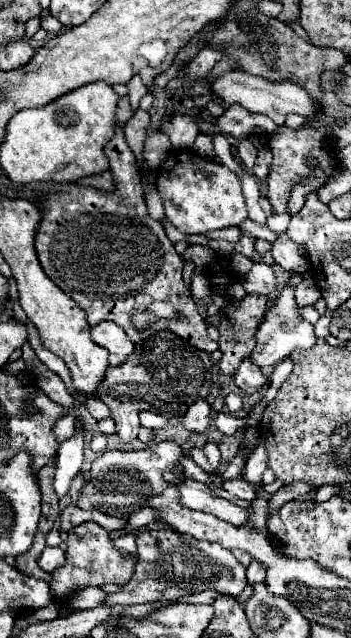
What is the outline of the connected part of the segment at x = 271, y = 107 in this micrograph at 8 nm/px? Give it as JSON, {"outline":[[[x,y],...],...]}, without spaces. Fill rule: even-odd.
{"outline":[[[230,69],[224,75],[216,77],[210,83],[210,91],[224,101],[224,105],[242,105],[246,111],[250,113],[264,113],[268,115],[276,125],[284,125],[284,119],[288,113],[296,113],[302,117],[312,117],[312,119],[320,119],[320,111],[314,107],[312,97],[306,93],[304,87],[300,87],[298,83],[290,83],[290,81],[266,81],[264,77],[258,75],[250,75],[244,73],[240,69]]]}

